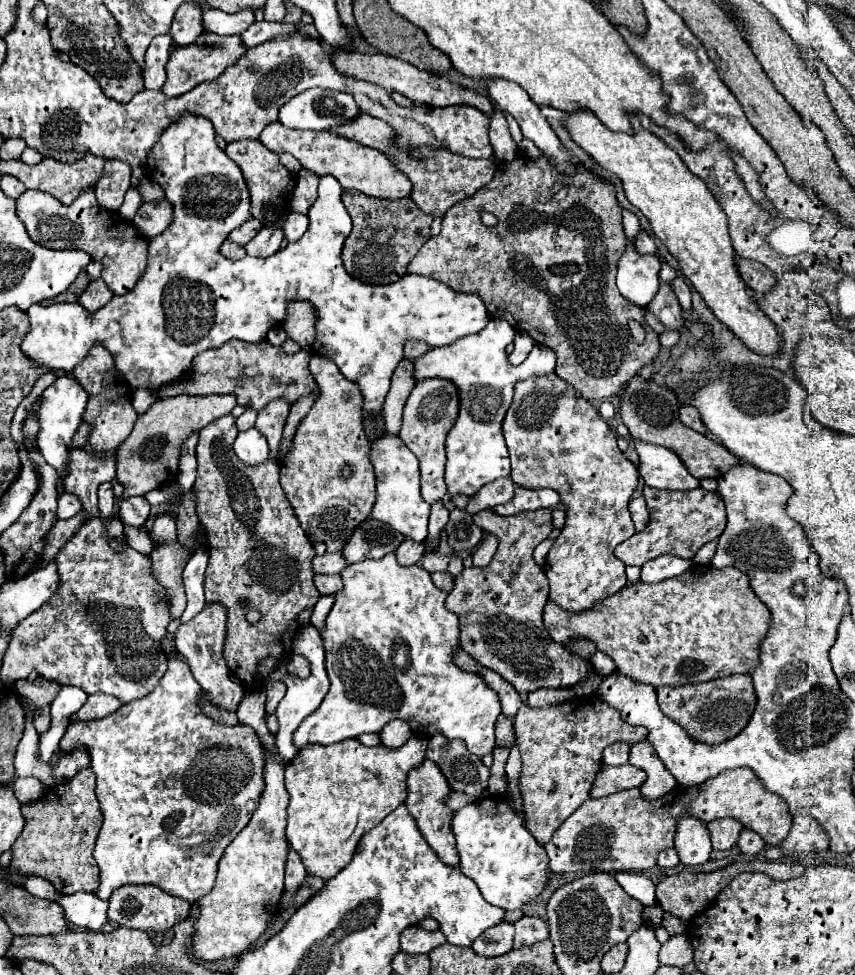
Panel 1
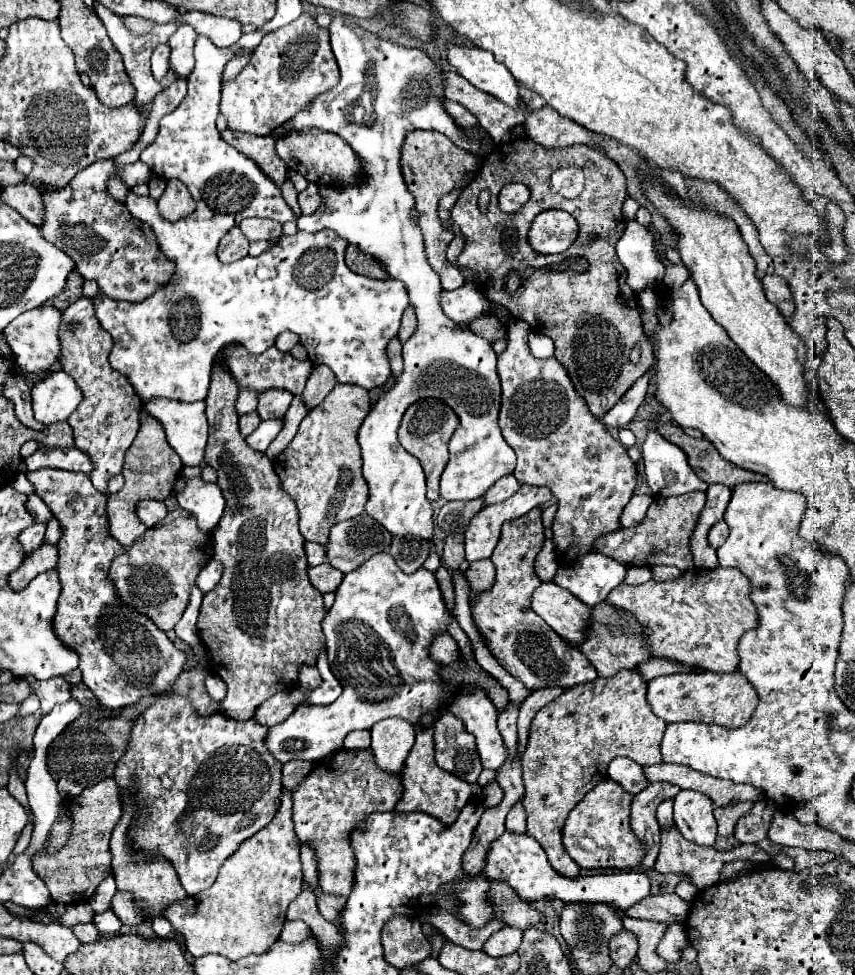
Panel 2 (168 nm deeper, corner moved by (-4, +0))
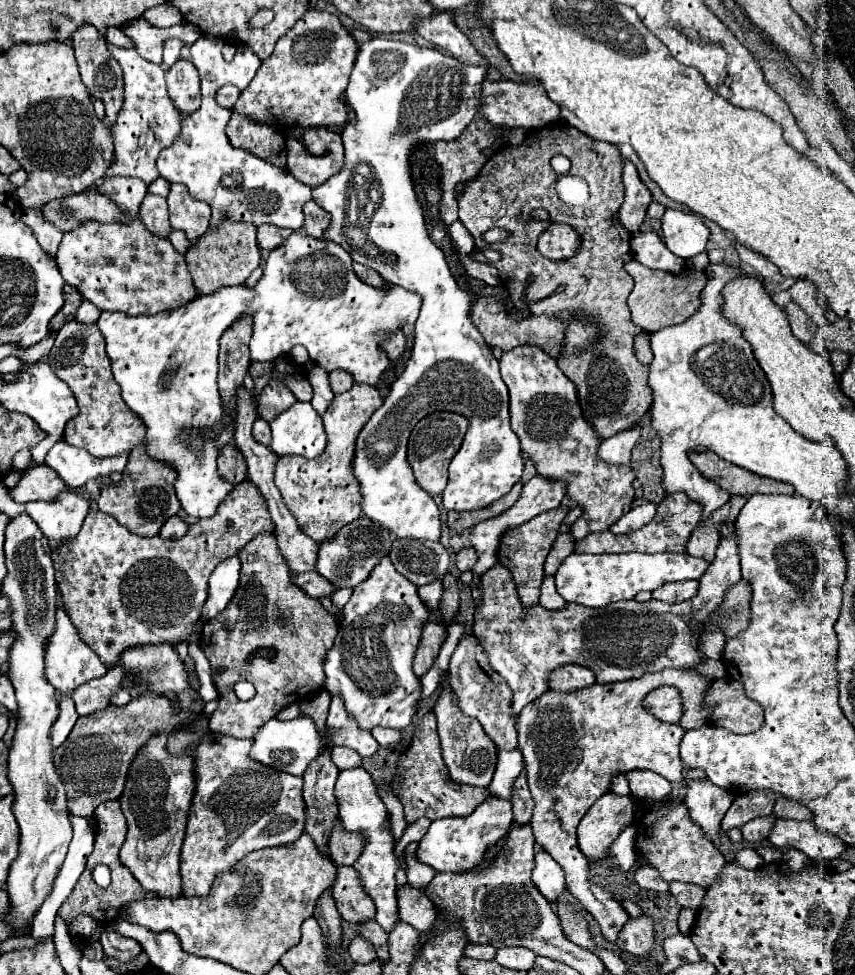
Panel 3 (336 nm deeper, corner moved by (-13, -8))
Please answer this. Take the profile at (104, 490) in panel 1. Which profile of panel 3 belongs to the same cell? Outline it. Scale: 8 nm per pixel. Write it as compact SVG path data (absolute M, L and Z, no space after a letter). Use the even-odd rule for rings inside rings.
M75 320L67 322L55 336L55 346L47 356L53 372L73 390L79 414L71 418L65 426L63 440L71 446L85 448L95 458L117 456L121 452L129 452L141 444L145 438L145 426L141 420L125 408L121 400L119 384L111 374L111 364L105 352L105 338L101 336L97 324L85 326Z

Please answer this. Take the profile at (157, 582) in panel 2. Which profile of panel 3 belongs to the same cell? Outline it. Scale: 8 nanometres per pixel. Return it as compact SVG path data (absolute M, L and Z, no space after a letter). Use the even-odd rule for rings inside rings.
M249 478L239 482L229 496L225 496L225 500L217 506L215 516L201 518L191 524L189 532L181 540L163 540L161 536L139 538L125 530L113 516L91 510L75 538L51 548L57 592L61 594L65 612L81 640L95 650L107 668L113 668L121 654L129 648L161 642L179 644L187 640L193 624L201 616L201 608L207 598L207 580L213 568L225 558L235 556L247 542L265 532L273 532L273 520L263 494Z

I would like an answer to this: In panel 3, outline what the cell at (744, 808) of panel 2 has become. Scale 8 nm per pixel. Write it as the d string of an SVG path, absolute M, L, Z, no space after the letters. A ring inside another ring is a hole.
M753 790L753 792L737 796L723 818L721 828L723 830L735 828L735 826L741 828L745 822L749 822L757 816L771 816L775 800L777 800L777 794L767 792L767 790Z

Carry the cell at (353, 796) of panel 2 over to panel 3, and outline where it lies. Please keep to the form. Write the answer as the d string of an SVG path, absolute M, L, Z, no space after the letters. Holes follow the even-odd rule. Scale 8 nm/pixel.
M351 866L339 868L337 882L333 884L333 900L341 918L349 924L363 924L375 918L375 904L361 888L357 872Z

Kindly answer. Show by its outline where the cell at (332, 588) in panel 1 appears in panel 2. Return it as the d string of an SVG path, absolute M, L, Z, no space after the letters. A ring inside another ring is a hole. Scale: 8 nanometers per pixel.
M322 564L322 566L314 566L314 568L308 568L308 576L310 576L310 582L322 592L334 592L338 588L338 584L342 582L342 572L336 570L334 566L330 564Z

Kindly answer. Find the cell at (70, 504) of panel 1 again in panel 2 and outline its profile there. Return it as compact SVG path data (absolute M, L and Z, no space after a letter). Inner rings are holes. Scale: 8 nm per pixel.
M44 522L34 524L34 526L26 528L26 530L20 534L20 544L24 544L26 554L32 552L32 548L38 548L38 546L42 544L44 534L46 534L46 524L44 524Z

